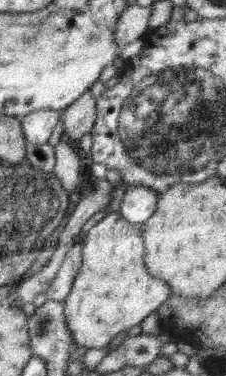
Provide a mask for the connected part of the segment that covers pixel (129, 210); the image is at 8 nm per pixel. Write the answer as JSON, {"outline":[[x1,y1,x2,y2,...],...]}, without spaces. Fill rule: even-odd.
{"outline":[[129,187,121,203,121,216,134,225,142,225,155,212,157,192,147,187]]}

